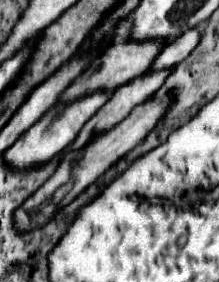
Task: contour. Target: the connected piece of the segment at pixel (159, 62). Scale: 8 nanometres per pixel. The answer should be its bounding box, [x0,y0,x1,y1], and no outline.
[152,29,200,69]

